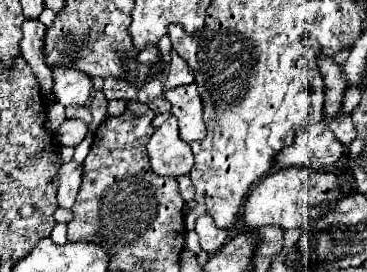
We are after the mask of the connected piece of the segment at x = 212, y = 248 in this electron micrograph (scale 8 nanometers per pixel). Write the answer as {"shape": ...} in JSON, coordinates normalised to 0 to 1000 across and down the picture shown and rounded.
{"shape":[[[556,790],[540,805],[529,849],[534,849],[540,871],[545,871],[545,908],[550,908],[550,923],[561,923],[567,938],[594,930],[594,923],[610,908],[616,879],[621,879],[621,857],[616,857],[610,842],[594,842],[589,820],[578,813],[578,798],[556,798]]]}

